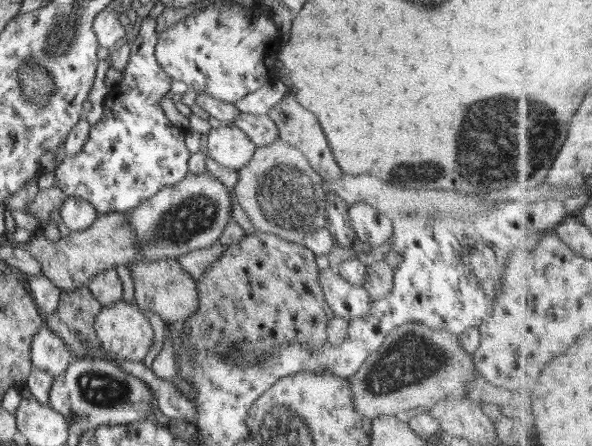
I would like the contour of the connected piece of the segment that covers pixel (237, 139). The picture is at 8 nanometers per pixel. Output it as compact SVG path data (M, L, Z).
M235 126L212 128L207 136L210 158L225 168L238 171L255 153L256 143Z

